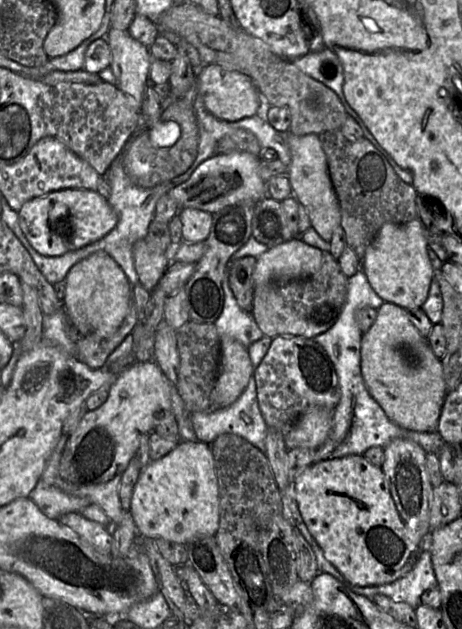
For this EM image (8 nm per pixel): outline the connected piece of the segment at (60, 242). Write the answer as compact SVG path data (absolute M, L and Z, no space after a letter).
M63 189L25 202L18 220L35 251L43 256L60 256L102 239L114 229L118 218L108 199L97 191Z

